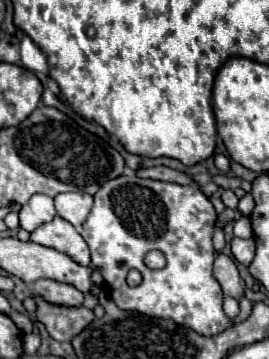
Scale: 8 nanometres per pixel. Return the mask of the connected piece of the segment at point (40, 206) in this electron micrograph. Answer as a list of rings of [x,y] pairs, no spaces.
[[[33,196],[19,212],[19,220],[21,220],[21,228],[27,232],[33,232],[37,226],[49,222],[55,218],[55,206],[53,206],[53,198],[49,196]]]

